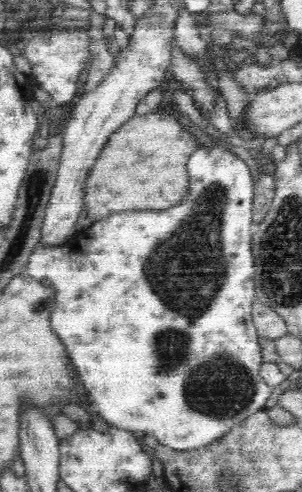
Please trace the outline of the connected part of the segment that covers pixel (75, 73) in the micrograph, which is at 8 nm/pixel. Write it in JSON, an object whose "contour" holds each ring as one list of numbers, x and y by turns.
{"contour":[[35,33,21,44,25,52,37,86,50,94,50,100,58,105,72,103,78,95,76,83,82,75,82,70,88,67,90,57,90,38,85,34,48,35]]}

